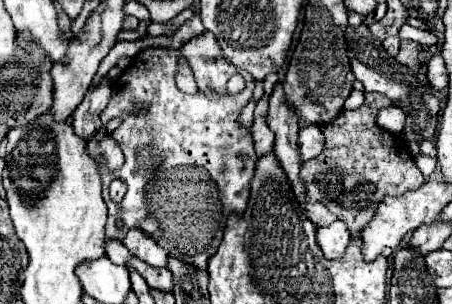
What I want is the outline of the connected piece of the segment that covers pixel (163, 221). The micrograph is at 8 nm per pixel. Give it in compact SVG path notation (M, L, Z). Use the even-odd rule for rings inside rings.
M204 32L180 50L146 48L138 52L132 58L132 64L112 80L112 90L110 104L100 116L102 122L124 116L126 108L136 102L148 104L150 110L138 116L124 116L124 122L114 132L100 130L88 140L88 152L98 158L98 144L108 134L122 148L126 158L124 166L116 172L106 170L102 164L102 194L108 206L106 240L122 240L130 228L142 228L178 260L204 270L222 242L228 214L242 214L248 204L256 152L250 130L240 126L240 114L252 98L254 78L244 70L230 66L230 62L222 58L214 34ZM178 56L184 56L194 70L198 84L196 94L184 94L176 88L174 74ZM234 74L244 76L246 88L236 96L230 96L226 94L226 82ZM116 176L128 184L122 208L118 208L108 196L108 184ZM118 220L122 220L122 228L116 226Z

